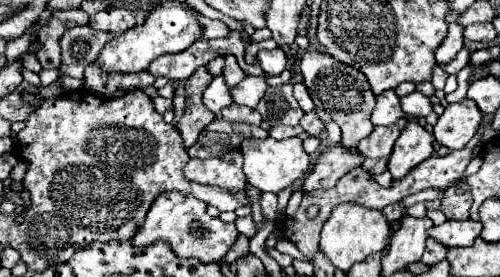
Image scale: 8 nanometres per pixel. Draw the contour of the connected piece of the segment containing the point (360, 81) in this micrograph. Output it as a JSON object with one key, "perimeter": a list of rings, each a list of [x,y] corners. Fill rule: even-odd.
{"perimeter":[[[305,52],[299,60],[299,68],[301,68],[305,86],[309,90],[309,96],[313,98],[315,106],[325,106],[327,112],[331,112],[331,118],[339,124],[339,128],[343,132],[341,146],[355,152],[359,140],[367,138],[373,130],[371,112],[373,112],[375,96],[369,88],[369,82],[355,68],[337,64],[333,58],[325,56],[323,52]]]}

